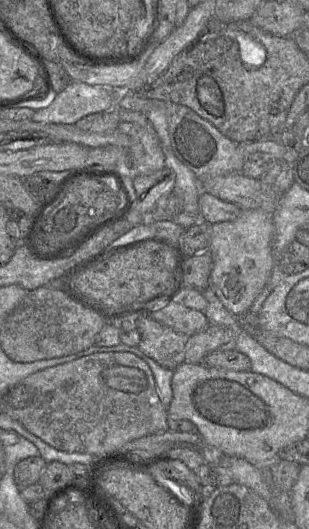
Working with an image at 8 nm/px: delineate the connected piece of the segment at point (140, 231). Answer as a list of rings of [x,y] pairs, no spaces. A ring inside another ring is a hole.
[[[161,220],[140,224],[125,235],[125,242],[136,242],[144,239],[156,239],[164,241],[168,246],[176,246],[181,243],[181,237],[185,228],[172,220]]]

